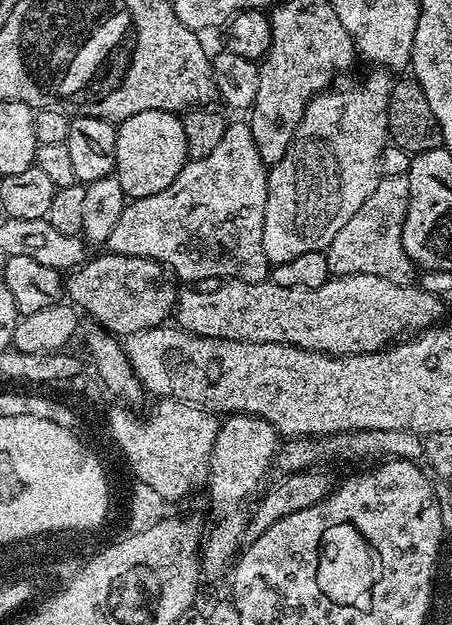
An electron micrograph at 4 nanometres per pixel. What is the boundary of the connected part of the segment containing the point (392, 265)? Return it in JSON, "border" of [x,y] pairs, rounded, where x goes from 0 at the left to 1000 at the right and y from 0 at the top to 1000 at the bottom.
{"border":[[[896,280],[841,282],[825,312],[790,331],[781,350],[737,376],[737,389],[719,403],[728,434],[741,443],[770,443],[783,437],[843,440],[869,453],[907,456],[920,448],[923,426],[905,414],[892,394],[889,370],[896,363],[896,344],[905,331],[905,286]]]}

